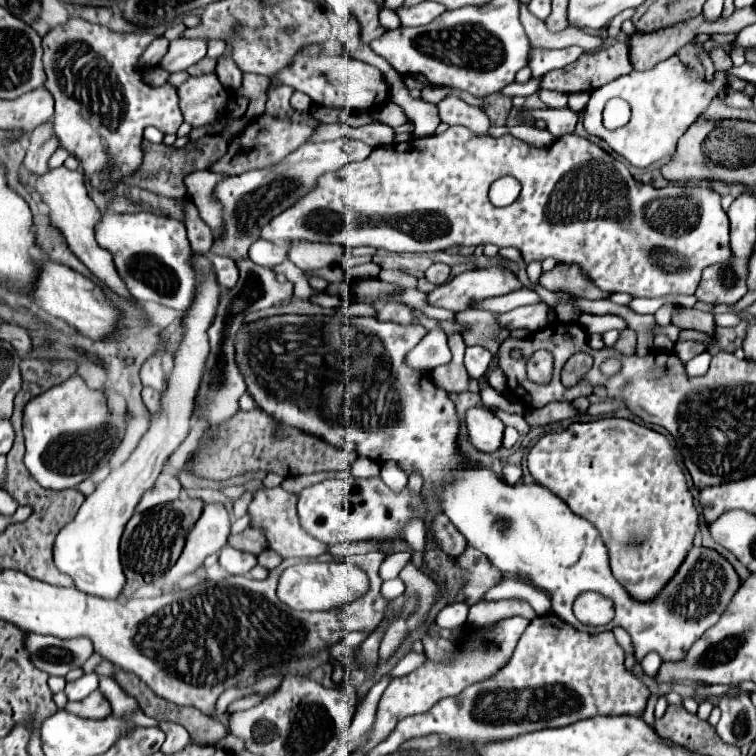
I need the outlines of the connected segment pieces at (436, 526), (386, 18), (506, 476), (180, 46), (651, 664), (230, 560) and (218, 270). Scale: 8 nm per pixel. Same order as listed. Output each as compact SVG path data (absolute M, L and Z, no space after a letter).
M437 514L433 518L433 538L439 546L439 550L443 550L447 556L451 558L459 558L465 548L467 548L467 542L463 538L463 534L449 522L449 518L445 518L445 514Z
M383 8L383 10L379 12L379 22L381 22L387 30L393 30L393 28L401 26L401 20L399 20L397 12L395 12L395 10L389 10L389 8Z
M505 465L502 470L502 478L509 484L515 484L522 478L522 470L519 466Z
M175 40L169 44L167 54L161 58L159 68L173 74L179 70L187 70L207 54L207 40Z
M649 652L643 660L641 660L641 668L645 670L645 674L647 676L655 676L657 674L657 670L659 670L659 666L661 666L661 656L657 654L657 652Z
M229 544L221 548L219 552L219 564L235 576L245 576L251 572L251 568L257 566L257 556L249 554L249 552L239 552L235 548L231 548Z
M211 256L213 260L213 266L215 266L215 274L217 274L217 280L223 288L231 290L237 280L239 280L239 268L235 266L233 260L229 258L221 258L221 256Z

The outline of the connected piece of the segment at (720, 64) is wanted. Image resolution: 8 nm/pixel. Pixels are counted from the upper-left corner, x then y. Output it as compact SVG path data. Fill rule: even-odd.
M721 46L711 48L711 50L709 50L709 56L711 56L711 60L713 60L713 64L715 64L715 70L717 70L717 72L725 72L725 70L729 70L729 68L733 66L733 62L731 62L729 54L727 54Z

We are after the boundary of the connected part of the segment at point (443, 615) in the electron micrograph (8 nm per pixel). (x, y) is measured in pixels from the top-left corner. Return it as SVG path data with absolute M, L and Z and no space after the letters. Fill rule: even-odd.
M453 602L453 604L445 606L443 612L439 612L439 616L437 616L437 626L441 626L441 628L463 626L467 620L467 610L469 610L469 606L465 602Z

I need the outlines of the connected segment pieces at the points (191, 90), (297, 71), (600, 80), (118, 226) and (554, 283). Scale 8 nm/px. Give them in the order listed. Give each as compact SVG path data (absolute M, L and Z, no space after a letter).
M217 74L189 78L179 86L179 106L193 128L211 124L225 112L229 92L217 80Z
M303 52L295 54L295 60L291 66L281 70L277 76L283 84L293 86L299 92L305 92L311 96L311 100L319 106L329 108L351 108L351 110L369 110L375 106L381 106L389 102L389 88L383 78L383 74L361 60L355 58L341 58L341 56L305 56Z
M619 41L609 48L601 48L597 52L591 52L591 54L581 54L581 58L567 66L567 68L561 68L561 70L551 70L549 74L543 76L543 82L541 82L541 88L545 90L557 90L557 92L565 92L565 94L573 94L573 92L593 92L609 82L613 82L615 78L623 76L623 74L629 74L633 70L629 58L629 44L627 42Z
M107 214L97 224L97 242L105 246L115 260L117 272L125 280L131 296L139 302L157 302L185 312L193 298L197 278L189 266L191 246L185 224L155 214Z
M557 264L551 272L543 272L539 276L539 284L551 292L563 290L573 294L575 298L587 298L587 300L603 300L609 298L611 292L603 292L581 270L581 266L571 264Z

